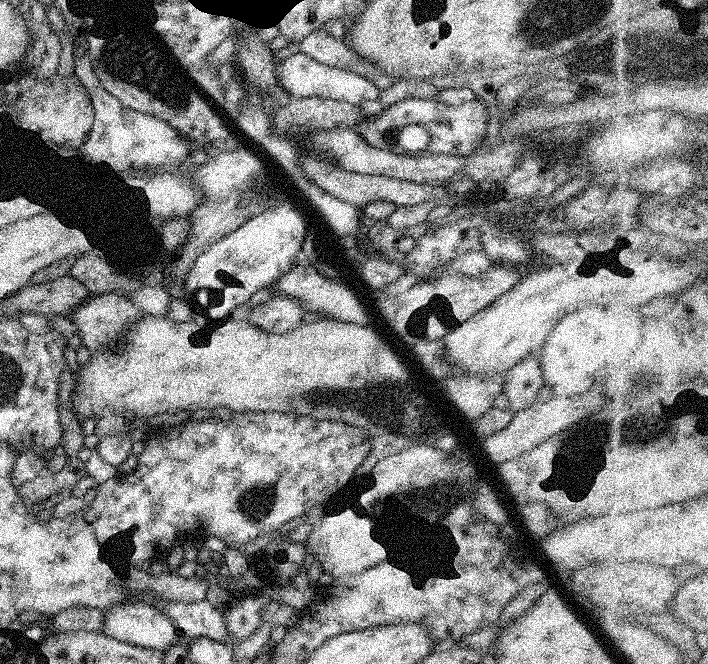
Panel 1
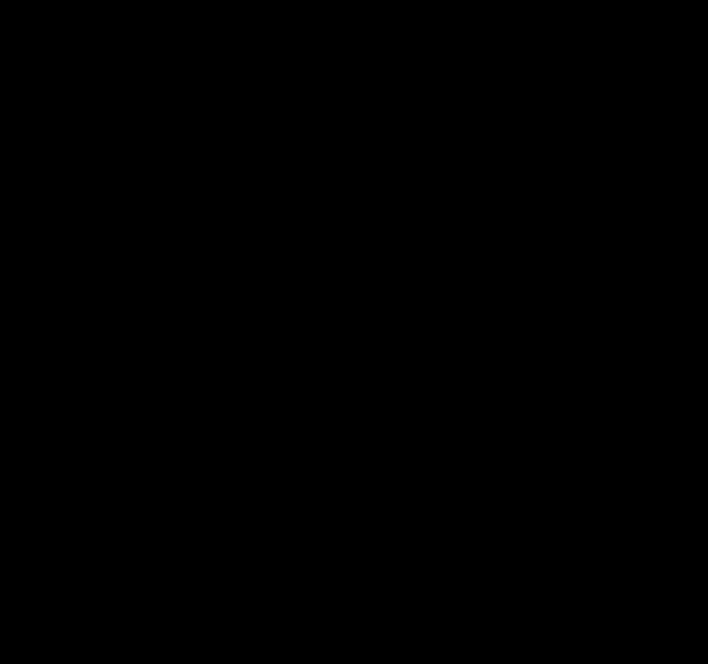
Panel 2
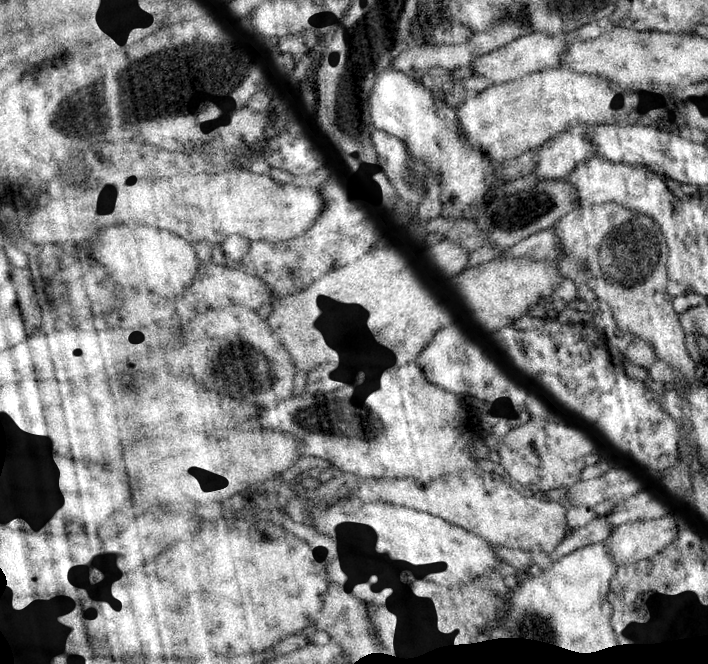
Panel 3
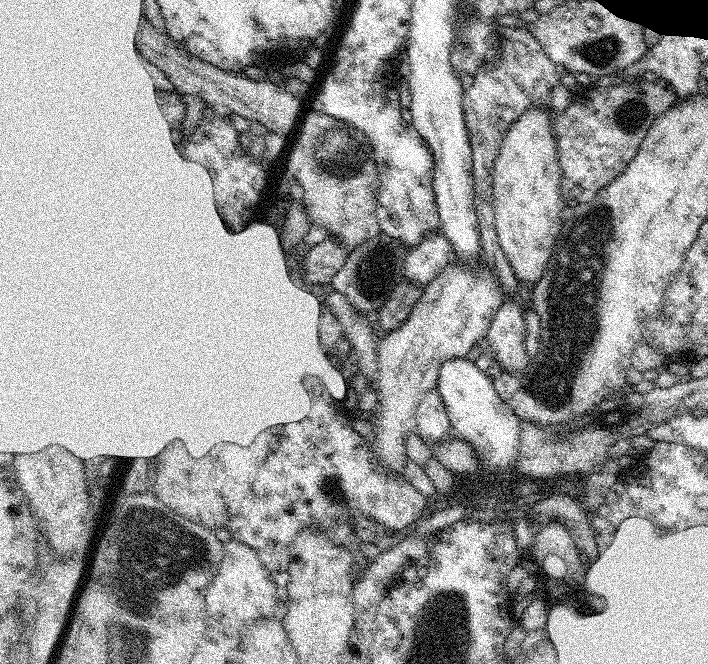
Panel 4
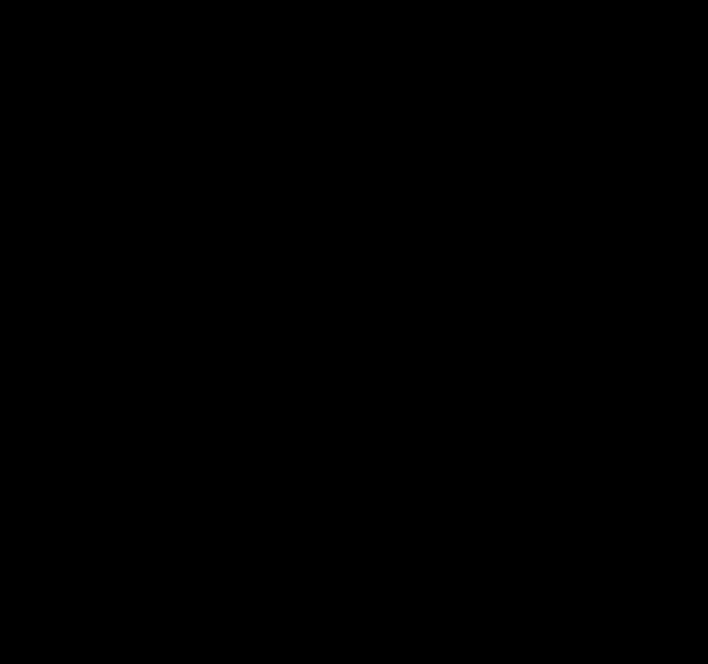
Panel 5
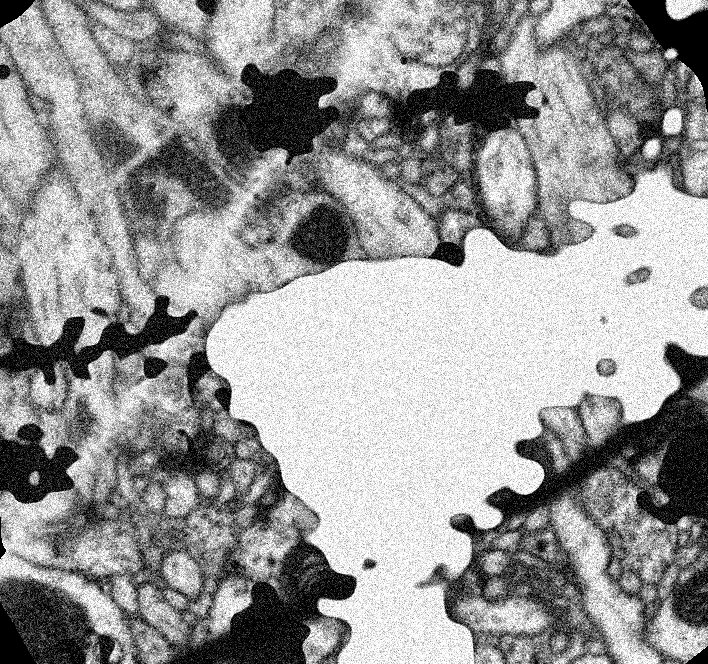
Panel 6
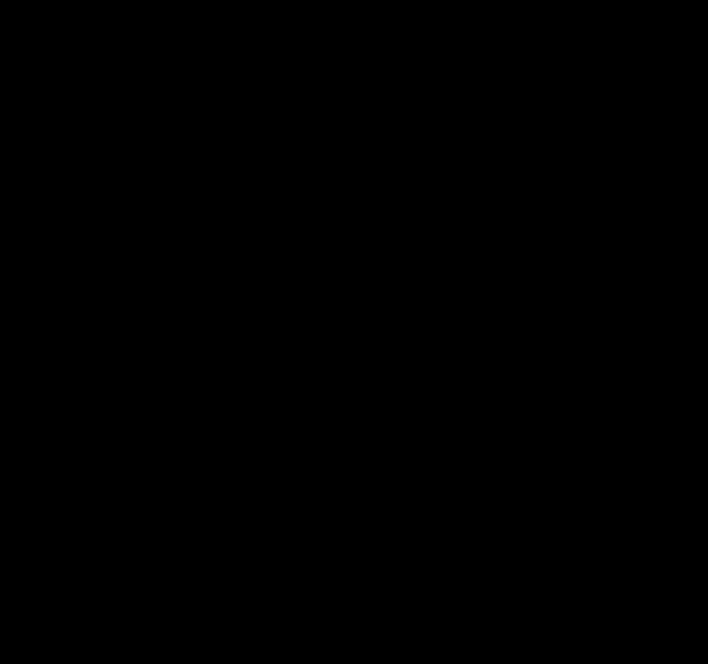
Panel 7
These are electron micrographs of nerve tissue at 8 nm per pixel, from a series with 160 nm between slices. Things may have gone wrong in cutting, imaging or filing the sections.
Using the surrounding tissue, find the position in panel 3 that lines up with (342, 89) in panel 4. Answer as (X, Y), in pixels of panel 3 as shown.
(689, 255)

